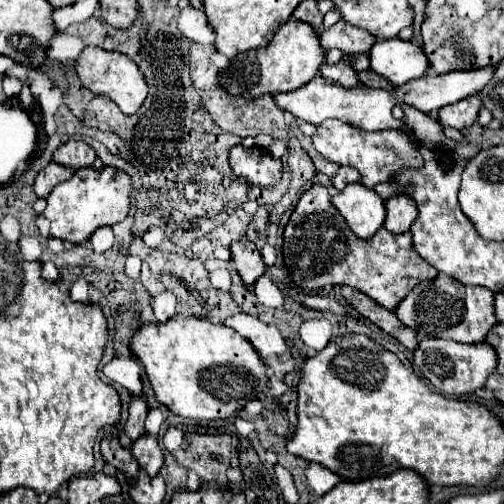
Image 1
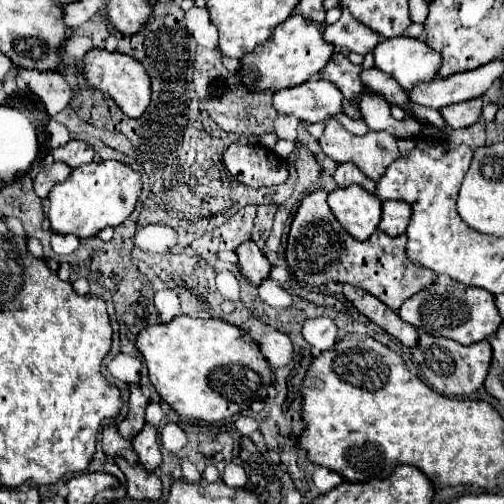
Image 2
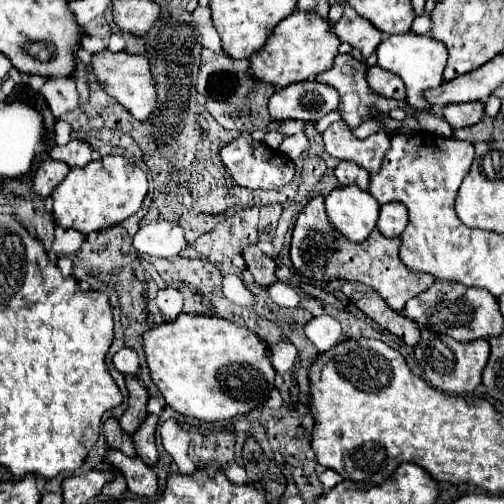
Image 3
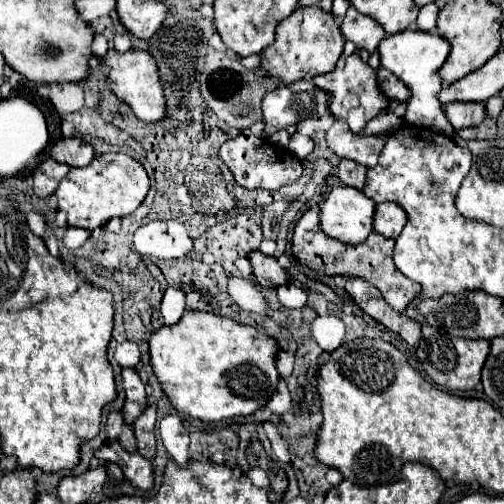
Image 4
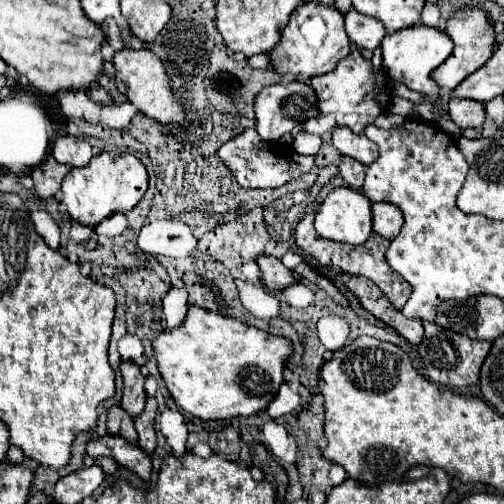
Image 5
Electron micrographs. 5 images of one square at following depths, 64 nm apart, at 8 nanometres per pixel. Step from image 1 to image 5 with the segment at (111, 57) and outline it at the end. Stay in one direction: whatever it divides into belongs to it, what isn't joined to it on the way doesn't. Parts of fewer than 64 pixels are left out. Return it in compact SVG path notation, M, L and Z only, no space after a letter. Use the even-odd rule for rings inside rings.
M146 48L142 50L120 50L112 58L114 64L114 82L116 88L128 98L132 106L138 108L144 116L160 122L160 124L170 124L170 122L182 122L184 120L184 108L180 108L180 102L176 102L176 96L172 96L172 90L168 88L168 76L164 72L164 64L158 56L148 52Z

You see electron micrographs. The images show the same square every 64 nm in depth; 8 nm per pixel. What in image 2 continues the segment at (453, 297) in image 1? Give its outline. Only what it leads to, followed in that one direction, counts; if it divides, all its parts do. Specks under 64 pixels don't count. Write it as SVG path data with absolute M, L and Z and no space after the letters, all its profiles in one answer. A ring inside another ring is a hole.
M438 276L428 288L410 296L398 310L398 316L416 330L452 338L460 344L474 344L488 338L502 324L494 296L484 288L466 288L450 276Z

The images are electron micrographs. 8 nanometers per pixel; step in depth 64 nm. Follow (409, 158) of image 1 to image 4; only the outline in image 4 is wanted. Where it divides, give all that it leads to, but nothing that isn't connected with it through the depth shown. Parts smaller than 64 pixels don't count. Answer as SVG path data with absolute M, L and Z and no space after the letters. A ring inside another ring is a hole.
M336 120L326 132L326 144L338 158L354 160L366 168L374 168L384 148L384 136L358 136L344 120Z

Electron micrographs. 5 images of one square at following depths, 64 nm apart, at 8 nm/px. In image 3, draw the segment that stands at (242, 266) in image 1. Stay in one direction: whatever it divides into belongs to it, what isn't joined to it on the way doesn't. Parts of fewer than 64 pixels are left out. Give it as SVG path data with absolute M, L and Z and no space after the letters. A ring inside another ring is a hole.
M246 246L242 250L242 258L246 262L246 270L252 274L254 282L260 284L260 286L268 286L268 284L274 284L276 282L276 276L274 276L274 270L276 270L276 262L262 254L258 246Z

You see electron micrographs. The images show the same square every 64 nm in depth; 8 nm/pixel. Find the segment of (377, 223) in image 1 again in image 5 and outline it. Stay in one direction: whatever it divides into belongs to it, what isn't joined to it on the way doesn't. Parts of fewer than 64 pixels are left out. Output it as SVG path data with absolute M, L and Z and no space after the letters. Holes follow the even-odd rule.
M334 188L316 212L316 232L322 238L364 244L372 234L372 202L354 188Z

